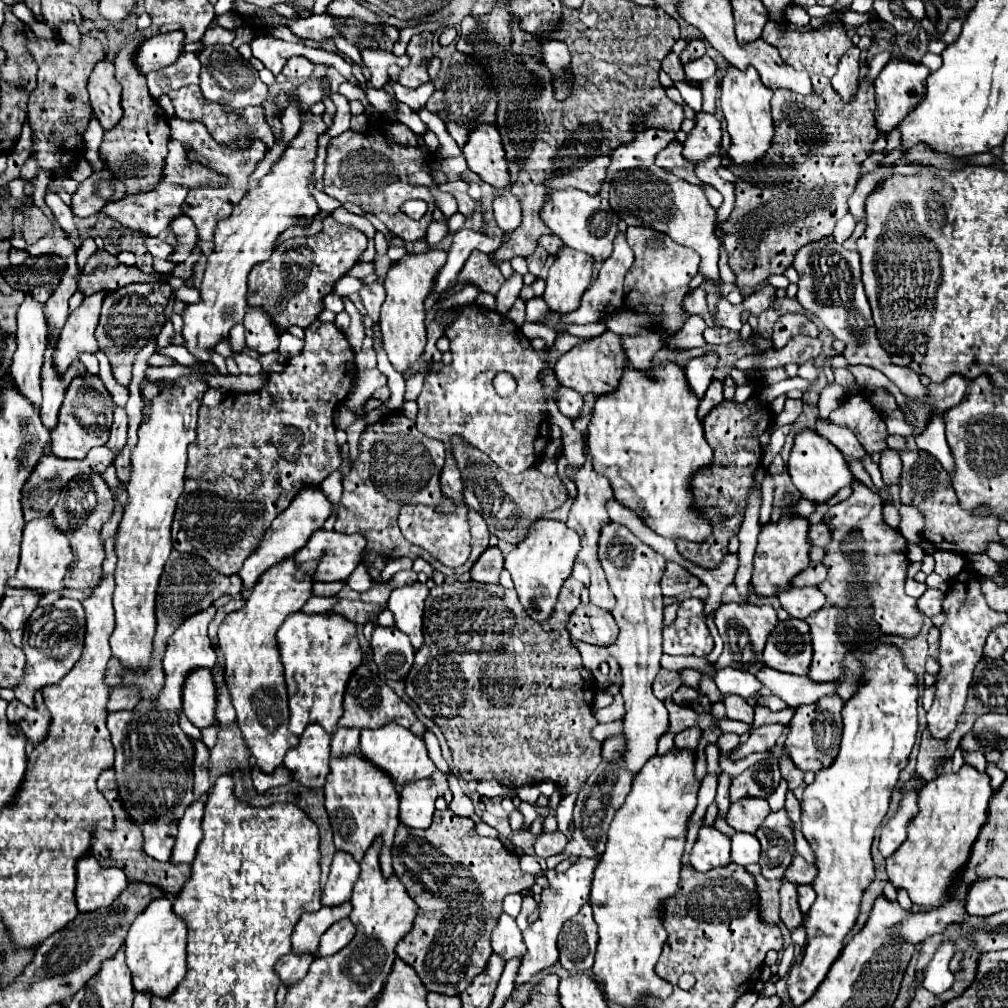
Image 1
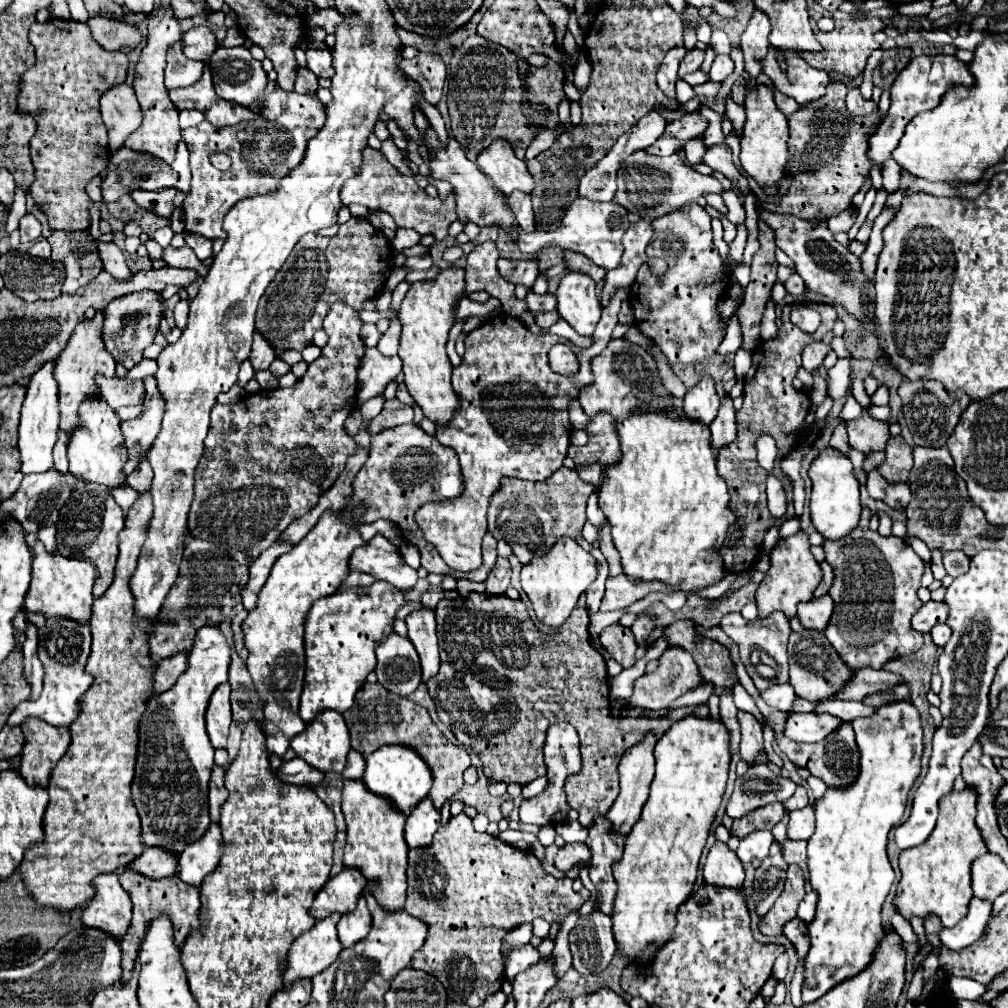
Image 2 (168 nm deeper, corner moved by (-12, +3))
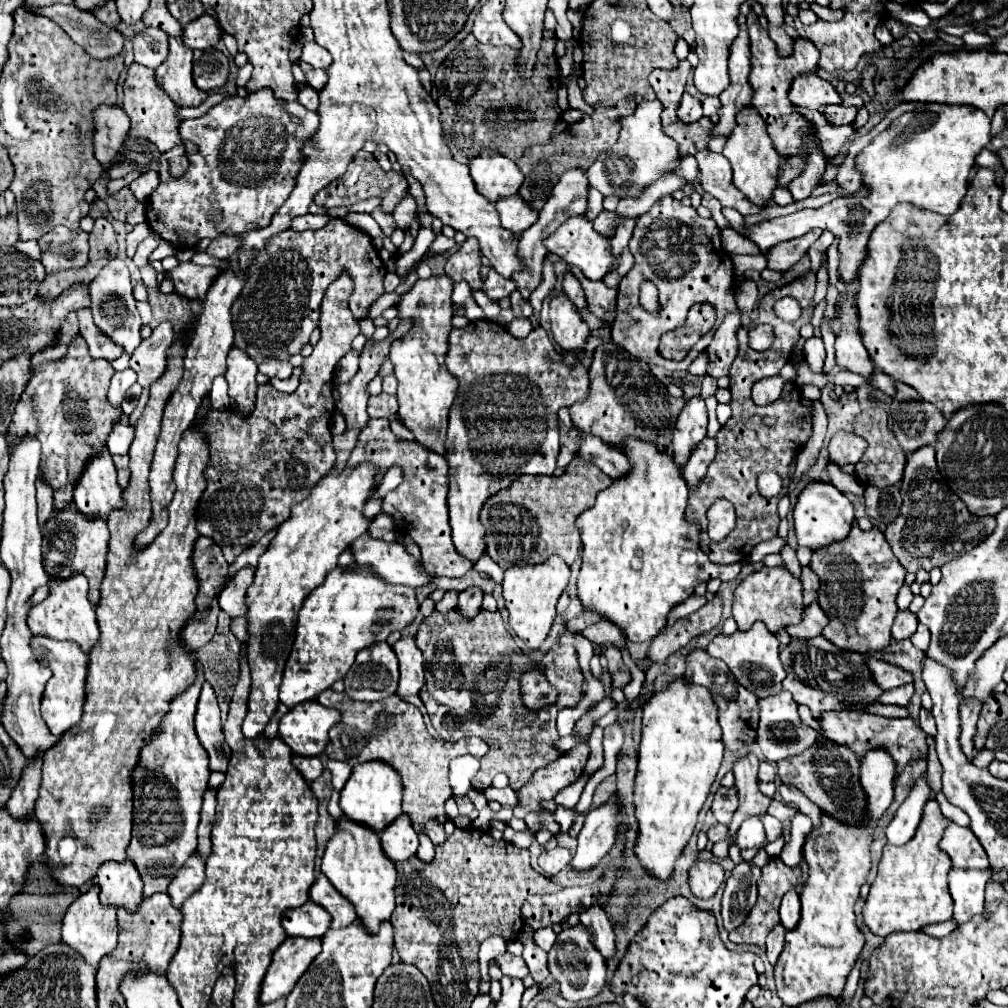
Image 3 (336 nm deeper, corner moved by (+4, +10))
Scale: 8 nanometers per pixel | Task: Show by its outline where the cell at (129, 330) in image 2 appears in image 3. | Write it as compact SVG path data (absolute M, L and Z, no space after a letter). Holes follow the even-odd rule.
M84 308L84 310L78 312L78 320L80 320L80 334L82 334L82 338L86 340L86 344L88 344L88 348L90 348L90 354L92 354L94 358L104 358L104 360L108 360L108 362L114 362L116 358L122 356L122 348L116 346L116 344L112 344L112 342L108 340L108 336L104 336L104 334L96 328L96 324L94 324L92 314L90 314L88 308Z

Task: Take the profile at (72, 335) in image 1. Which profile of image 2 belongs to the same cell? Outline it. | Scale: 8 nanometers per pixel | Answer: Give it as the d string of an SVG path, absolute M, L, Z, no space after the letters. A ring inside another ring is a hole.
M96 311L94 319L84 319L82 323L76 325L72 339L68 341L68 347L60 353L60 359L56 361L56 369L54 369L54 379L58 381L58 397L60 397L60 429L72 433L78 425L78 405L82 403L82 399L90 393L96 393L96 385L94 385L94 375L96 373L104 373L106 377L114 377L114 367L116 361L112 357L112 353L104 347L102 339L100 339L100 327L104 323L104 313Z

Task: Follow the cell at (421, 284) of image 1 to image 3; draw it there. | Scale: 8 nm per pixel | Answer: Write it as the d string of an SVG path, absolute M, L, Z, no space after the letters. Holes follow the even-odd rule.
M432 276L428 280L418 280L414 288L406 294L402 294L402 302L398 304L400 316L412 316L414 318L414 328L400 340L396 340L390 348L390 360L394 364L394 376L398 378L398 412L396 418L414 434L416 442L422 444L424 448L446 456L446 428L448 428L448 410L456 398L458 390L458 380L452 378L444 364L444 356L448 354L448 332L452 330L452 280L448 276Z

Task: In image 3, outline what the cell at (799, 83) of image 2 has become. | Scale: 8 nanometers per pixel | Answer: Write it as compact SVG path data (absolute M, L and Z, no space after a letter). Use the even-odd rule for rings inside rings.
M818 74L798 76L792 82L788 96L792 104L800 108L810 108L810 110L820 110L828 104L842 104L842 96L834 90L834 86L822 80Z

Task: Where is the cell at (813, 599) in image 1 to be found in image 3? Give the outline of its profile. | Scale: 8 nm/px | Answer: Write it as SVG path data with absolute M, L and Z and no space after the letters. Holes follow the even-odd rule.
M814 602L814 604L810 604L804 610L802 622L798 626L790 626L788 628L788 634L794 640L810 640L810 638L820 636L826 626L828 626L828 616L822 612L822 608L818 606L818 602Z

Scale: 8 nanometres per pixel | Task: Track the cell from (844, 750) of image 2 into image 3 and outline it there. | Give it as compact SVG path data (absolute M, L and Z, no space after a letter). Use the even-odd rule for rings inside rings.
M818 742L800 756L780 760L776 768L782 784L798 788L822 812L828 812L828 816L836 816L836 820L844 820L846 824L860 824L866 820L866 796L864 788L860 788L858 764L852 750L834 742Z

